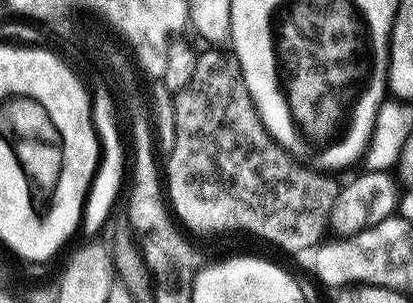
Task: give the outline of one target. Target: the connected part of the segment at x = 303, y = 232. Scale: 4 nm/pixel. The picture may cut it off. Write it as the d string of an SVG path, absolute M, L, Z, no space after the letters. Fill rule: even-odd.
M206 48L202 54L199 53L194 59L194 67L190 73L190 79L173 95L174 116L175 116L175 140L174 147L170 150L164 164L164 190L168 195L169 205L172 207L172 214L175 219L187 231L195 230L198 234L226 234L229 230L243 230L246 234L255 234L282 250L306 250L319 245L318 236L322 232L322 226L327 223L330 209L334 207L334 199L338 196L339 187L334 186L333 177L323 176L321 173L313 172L291 160L290 156L270 137L254 108L254 102L250 99L242 73L238 67L233 53L222 51L222 48Z

